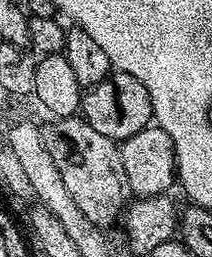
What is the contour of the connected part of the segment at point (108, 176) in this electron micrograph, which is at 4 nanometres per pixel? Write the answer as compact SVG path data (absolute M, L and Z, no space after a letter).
M81 116L59 118L50 123L49 127L44 127L44 140L51 158L59 168L64 187L93 225L108 228L116 218L118 221L122 217L123 207L131 198L118 143L95 132L95 128L91 128L91 124L87 124Z

